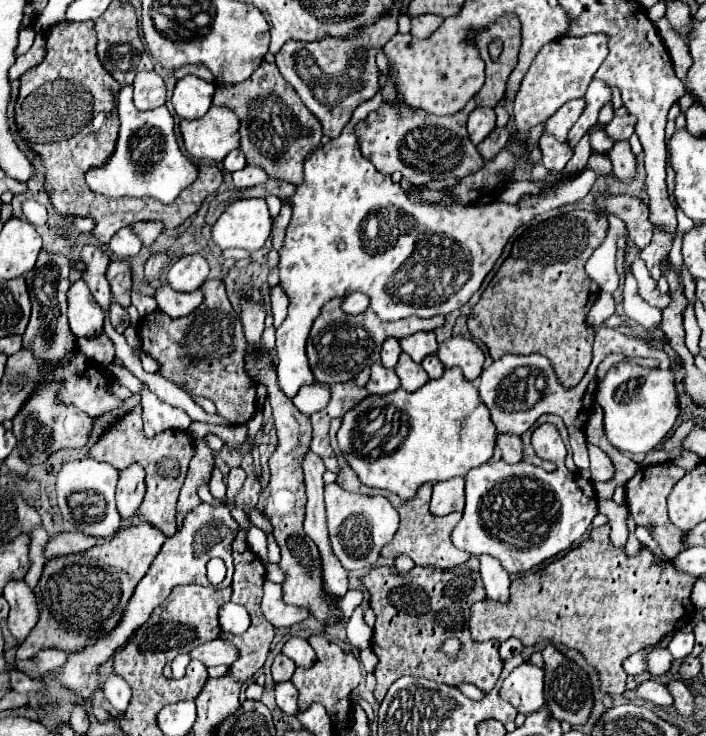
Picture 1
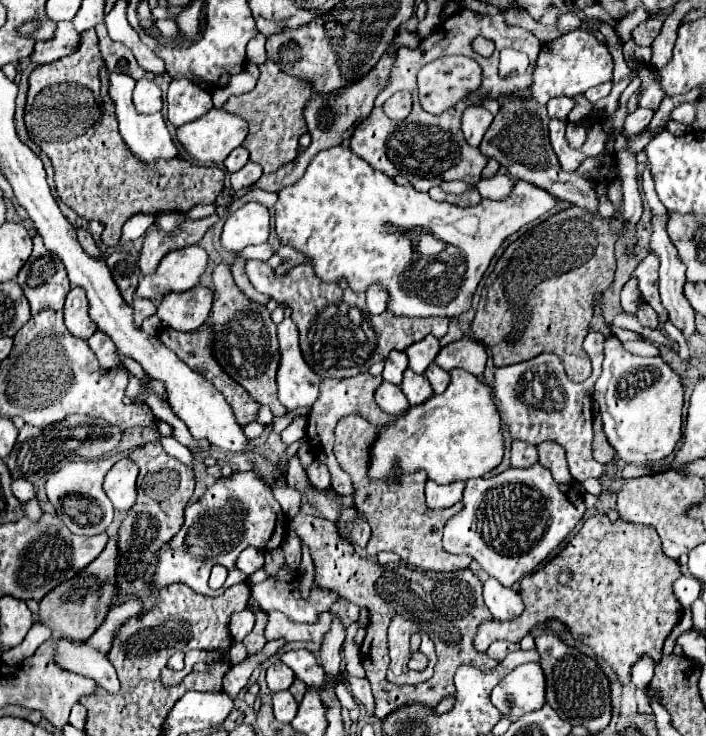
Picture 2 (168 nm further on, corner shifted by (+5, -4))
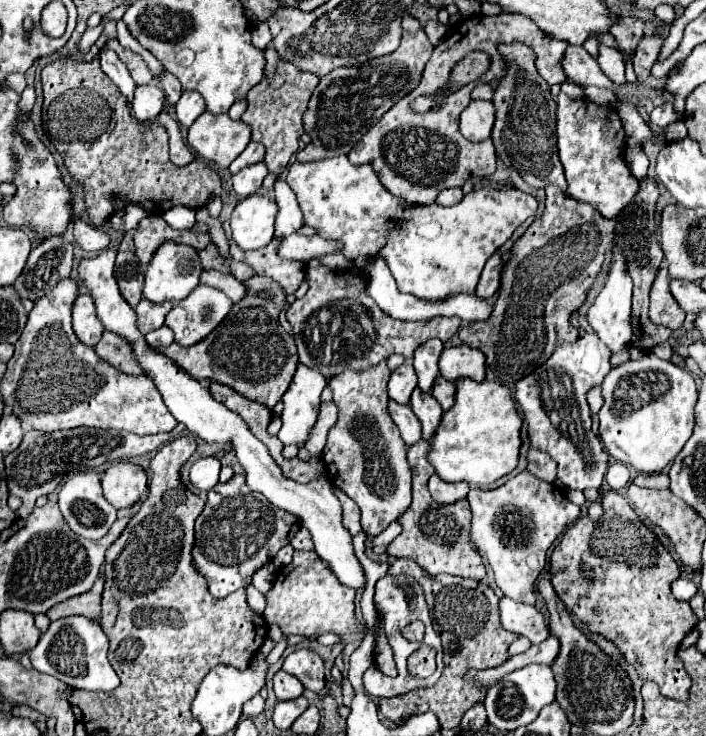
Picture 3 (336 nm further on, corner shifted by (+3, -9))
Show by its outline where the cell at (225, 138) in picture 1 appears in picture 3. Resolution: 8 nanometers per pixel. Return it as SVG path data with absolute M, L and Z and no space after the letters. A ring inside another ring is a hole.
M204 111L188 129L188 143L200 157L226 169L250 143L250 127L242 121L232 121L228 115L212 115L210 111Z

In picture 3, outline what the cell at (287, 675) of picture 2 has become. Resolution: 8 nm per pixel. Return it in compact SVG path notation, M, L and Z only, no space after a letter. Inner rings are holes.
M278 671L274 675L274 691L276 691L278 701L290 701L290 699L300 697L302 691L304 691L304 687L292 675L288 675L284 671Z

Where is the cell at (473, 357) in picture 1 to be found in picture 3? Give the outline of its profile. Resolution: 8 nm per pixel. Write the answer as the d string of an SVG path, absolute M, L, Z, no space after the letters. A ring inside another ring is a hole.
M468 345L450 347L450 349L444 349L440 357L440 375L448 381L456 381L462 377L484 381L484 373L486 373L484 361L486 359L478 349L472 349Z

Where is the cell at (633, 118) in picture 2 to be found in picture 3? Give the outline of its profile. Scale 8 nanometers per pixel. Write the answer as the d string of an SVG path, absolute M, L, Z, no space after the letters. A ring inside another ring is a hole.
M664 103L664 105L656 107L656 109L650 113L650 121L652 121L654 125L658 125L658 127L668 127L668 125L680 121L680 119L682 119L682 115L674 111L672 103Z

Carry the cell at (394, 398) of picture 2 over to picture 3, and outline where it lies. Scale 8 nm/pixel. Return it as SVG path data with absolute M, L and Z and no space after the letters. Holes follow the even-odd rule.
M390 401L388 409L390 409L390 415L392 415L396 427L400 429L400 435L402 435L404 443L406 443L408 447L412 447L414 443L418 443L418 441L422 439L422 431L420 431L420 421L418 421L418 417L412 413L412 409L410 409L408 405L402 407L402 405L398 405L396 401Z

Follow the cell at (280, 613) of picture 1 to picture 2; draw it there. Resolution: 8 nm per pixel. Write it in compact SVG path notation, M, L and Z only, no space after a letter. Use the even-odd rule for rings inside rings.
M268 578L260 584L250 584L250 592L252 598L258 600L262 610L278 610L286 614L292 622L314 622L316 616L320 612L328 612L334 600L338 598L336 592L312 588L310 598L302 600L298 592L298 580L276 582L274 578Z

